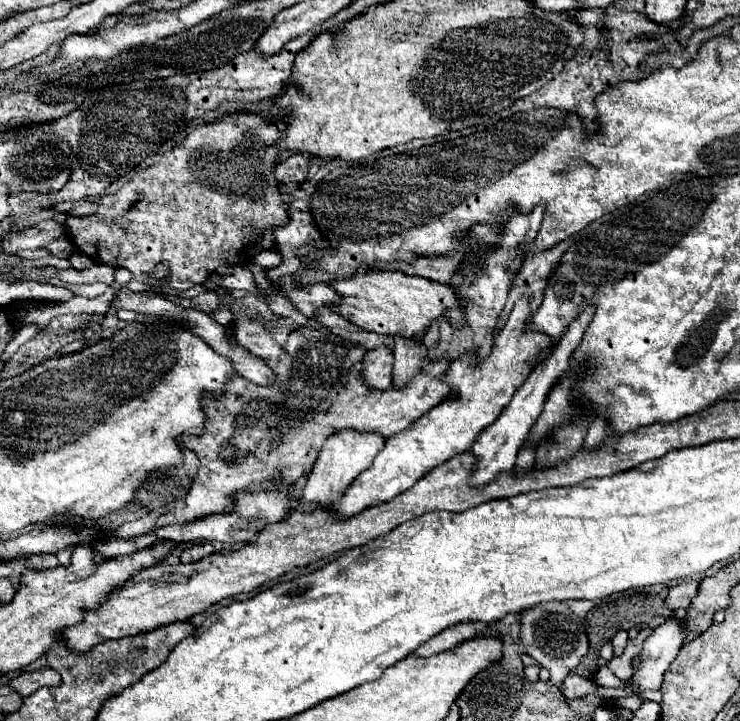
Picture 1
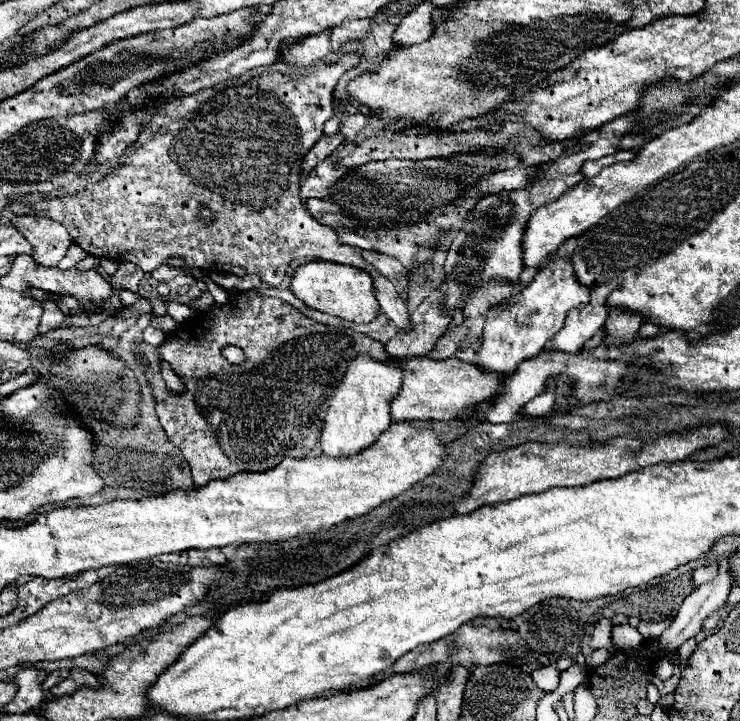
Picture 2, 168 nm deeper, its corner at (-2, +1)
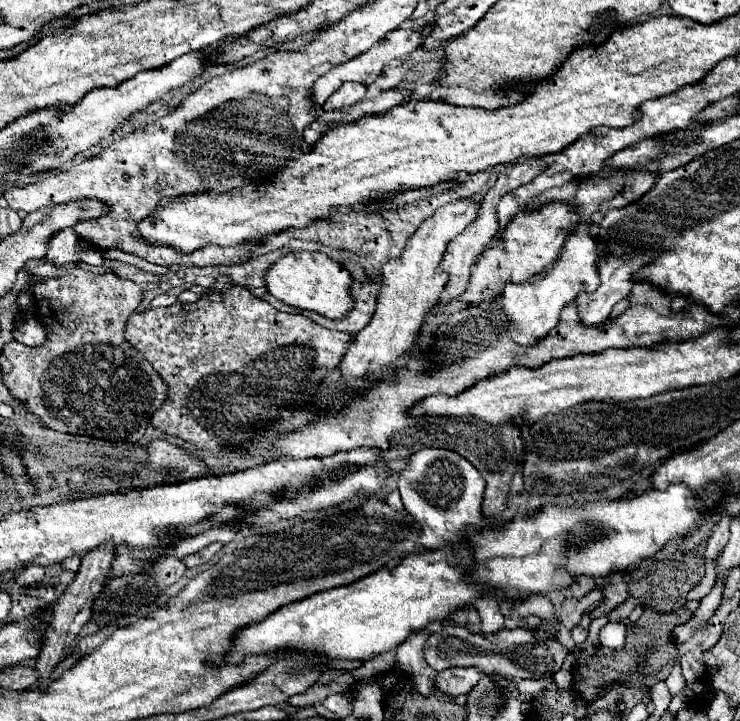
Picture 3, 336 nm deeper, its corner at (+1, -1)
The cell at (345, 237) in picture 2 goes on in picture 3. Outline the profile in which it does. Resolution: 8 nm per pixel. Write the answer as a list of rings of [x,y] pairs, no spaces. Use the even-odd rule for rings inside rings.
[[[471,198],[457,200],[437,208],[437,212],[427,218],[407,240],[403,252],[383,264],[383,282],[377,294],[377,310],[371,322],[355,334],[353,344],[347,348],[341,360],[341,374],[345,380],[361,380],[369,370],[387,370],[405,352],[413,348],[413,340],[419,336],[421,322],[425,320],[429,308],[439,300],[441,290],[447,284],[447,272],[441,268],[441,260],[447,244],[467,228],[469,222],[477,218],[479,202]]]

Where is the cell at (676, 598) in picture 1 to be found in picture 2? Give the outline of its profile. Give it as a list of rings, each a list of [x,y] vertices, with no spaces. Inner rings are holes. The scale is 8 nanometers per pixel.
[[[714,562],[696,568],[696,570],[692,572],[692,584],[694,584],[694,588],[700,588],[702,584],[710,582],[712,578],[716,578],[716,574],[718,574],[718,566],[716,566]]]

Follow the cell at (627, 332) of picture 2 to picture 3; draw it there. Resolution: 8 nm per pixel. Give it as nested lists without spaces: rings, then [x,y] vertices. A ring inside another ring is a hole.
[[[637,282],[629,294],[631,304],[643,304],[649,306],[653,310],[657,310],[659,314],[667,316],[671,310],[671,296],[661,296],[661,292],[657,292],[657,288],[653,288],[653,284],[641,284]]]

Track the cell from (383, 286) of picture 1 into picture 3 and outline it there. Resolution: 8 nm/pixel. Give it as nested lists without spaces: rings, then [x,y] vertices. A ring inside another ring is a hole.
[[[293,250],[275,260],[265,274],[265,290],[277,300],[303,310],[315,310],[327,318],[343,318],[353,300],[349,294],[351,274],[321,250]]]

